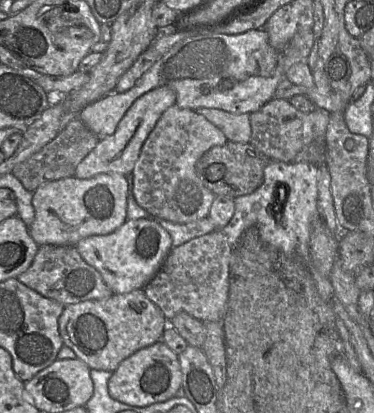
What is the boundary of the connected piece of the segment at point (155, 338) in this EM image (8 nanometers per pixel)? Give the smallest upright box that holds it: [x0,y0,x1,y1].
[58,289,169,371]

